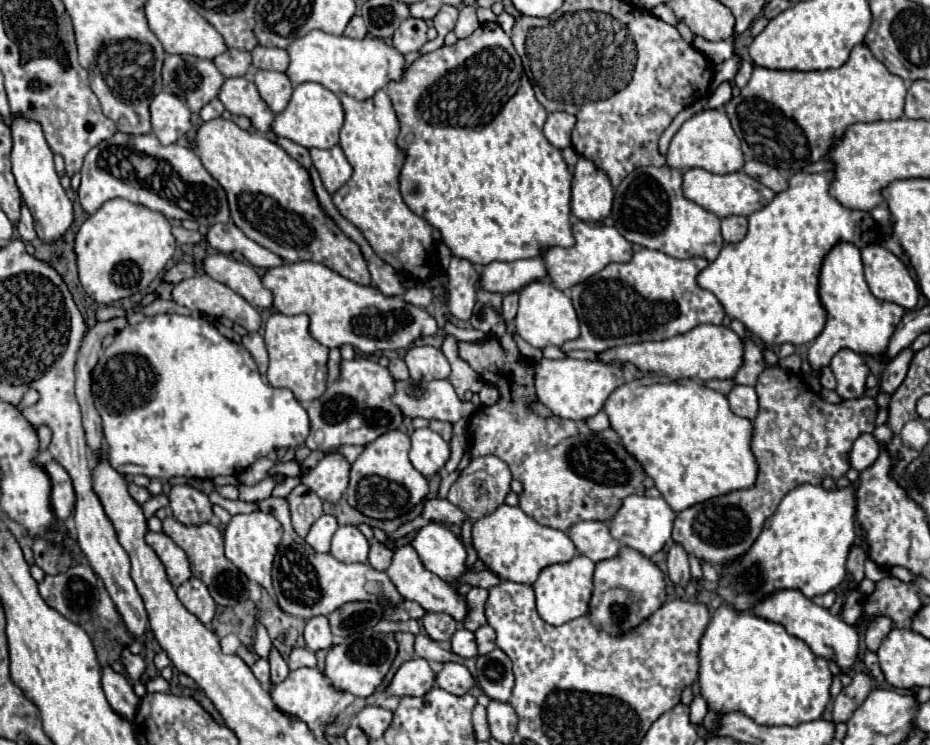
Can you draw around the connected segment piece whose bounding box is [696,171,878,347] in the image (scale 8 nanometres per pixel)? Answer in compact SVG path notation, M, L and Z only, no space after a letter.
M796 173L790 177L790 187L778 193L766 207L748 217L748 233L740 243L726 245L716 261L712 261L700 275L696 283L708 289L722 303L730 319L738 319L744 327L760 337L768 347L782 343L804 345L816 339L824 329L826 311L818 299L818 277L824 255L838 243L848 241L856 247L866 247L878 241L876 229L872 229L872 217L864 211L854 211L838 205L838 201L828 193L832 173Z

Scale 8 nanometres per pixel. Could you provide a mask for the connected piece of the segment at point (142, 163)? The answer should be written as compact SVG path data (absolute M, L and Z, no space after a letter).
M116 133L112 141L102 141L84 159L78 199L86 213L94 213L108 199L122 197L162 213L166 219L192 219L202 227L230 221L226 193L220 183L204 169L194 149L176 143L162 145L156 135Z

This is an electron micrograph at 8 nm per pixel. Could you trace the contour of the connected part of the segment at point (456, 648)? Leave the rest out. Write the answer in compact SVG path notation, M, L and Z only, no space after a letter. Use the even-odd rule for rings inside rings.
M460 627L454 637L452 637L452 651L460 657L476 657L478 655L478 647L476 647L476 639L474 633Z

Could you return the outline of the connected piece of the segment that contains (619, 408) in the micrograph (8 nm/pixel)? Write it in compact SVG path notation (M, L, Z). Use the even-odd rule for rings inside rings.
M632 379L612 391L604 403L604 411L624 449L642 465L644 473L652 477L654 487L676 513L702 503L704 499L752 487L756 481L756 461L752 459L752 451L748 447L752 439L752 423L744 417L736 417L730 411L726 395L704 387L704 383L686 379L646 385L640 379Z

